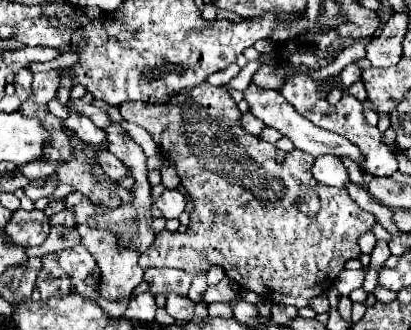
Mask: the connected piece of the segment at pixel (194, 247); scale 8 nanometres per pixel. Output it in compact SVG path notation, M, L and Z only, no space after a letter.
M203 83L191 95L175 97L169 105L127 101L127 105L121 105L121 115L125 121L141 125L153 137L161 153L175 163L181 185L187 189L189 197L195 199L187 231L161 231L155 238L155 245L139 257L141 269L175 267L197 275L217 265L239 287L251 289L271 303L307 307L313 297L323 295L335 285L337 275L349 259L357 259L361 255L357 237L371 231L375 217L363 211L345 189L315 181L311 175L315 157L299 149L281 155L275 145L241 129L241 113L237 103L223 87Z

